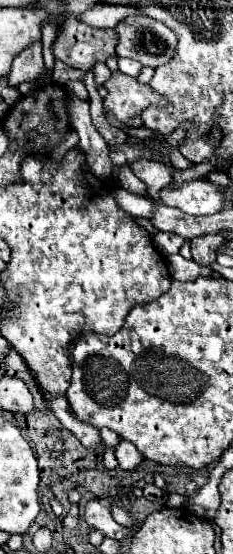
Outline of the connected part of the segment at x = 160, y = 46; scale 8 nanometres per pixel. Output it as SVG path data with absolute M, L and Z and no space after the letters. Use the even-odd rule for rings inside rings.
M131 16L117 26L119 56L133 58L143 66L157 68L175 56L177 38L171 28L147 16Z

